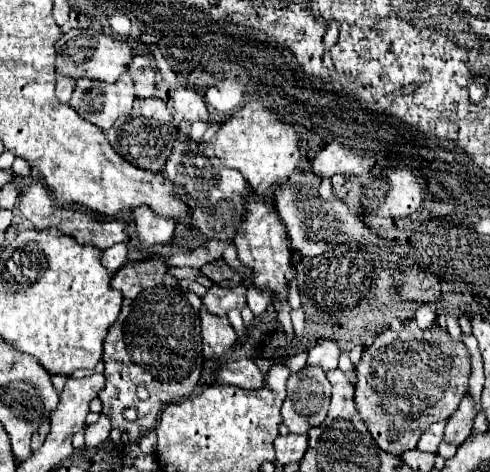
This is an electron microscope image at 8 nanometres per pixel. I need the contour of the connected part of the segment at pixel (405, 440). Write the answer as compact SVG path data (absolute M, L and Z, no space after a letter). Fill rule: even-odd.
M406 321L404 331L384 331L374 339L374 343L364 349L362 359L356 367L356 407L366 423L370 435L378 443L378 447L392 455L402 455L408 449L416 449L416 443L434 421L446 421L452 411L456 411L458 403L468 391L468 375L470 375L470 355L464 343L452 341L448 333L444 333L438 325L428 331L418 329L416 321Z

